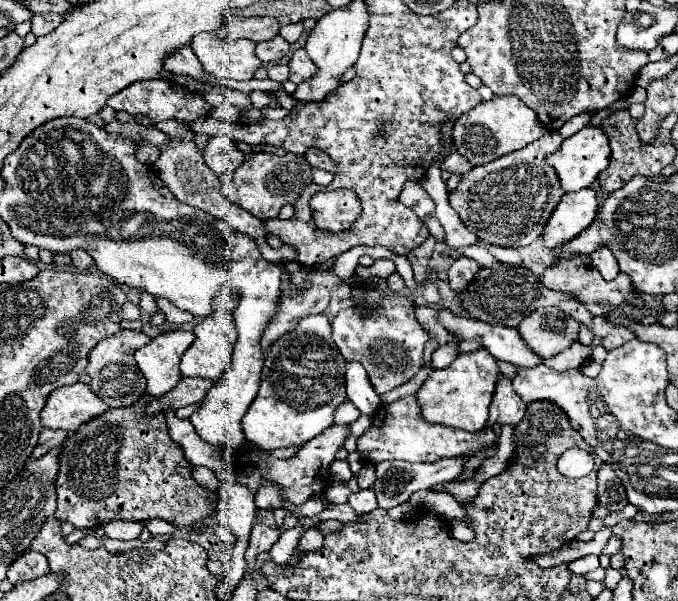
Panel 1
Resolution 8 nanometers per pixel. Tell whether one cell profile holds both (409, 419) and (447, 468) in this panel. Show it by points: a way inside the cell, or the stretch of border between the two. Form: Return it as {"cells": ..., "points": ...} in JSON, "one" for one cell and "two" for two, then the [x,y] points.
{"cells":"two","points":[[375,466],[387,460],[402,460],[410,463],[435,463],[445,458],[455,458],[458,460],[462,460],[463,458],[469,458]]}

